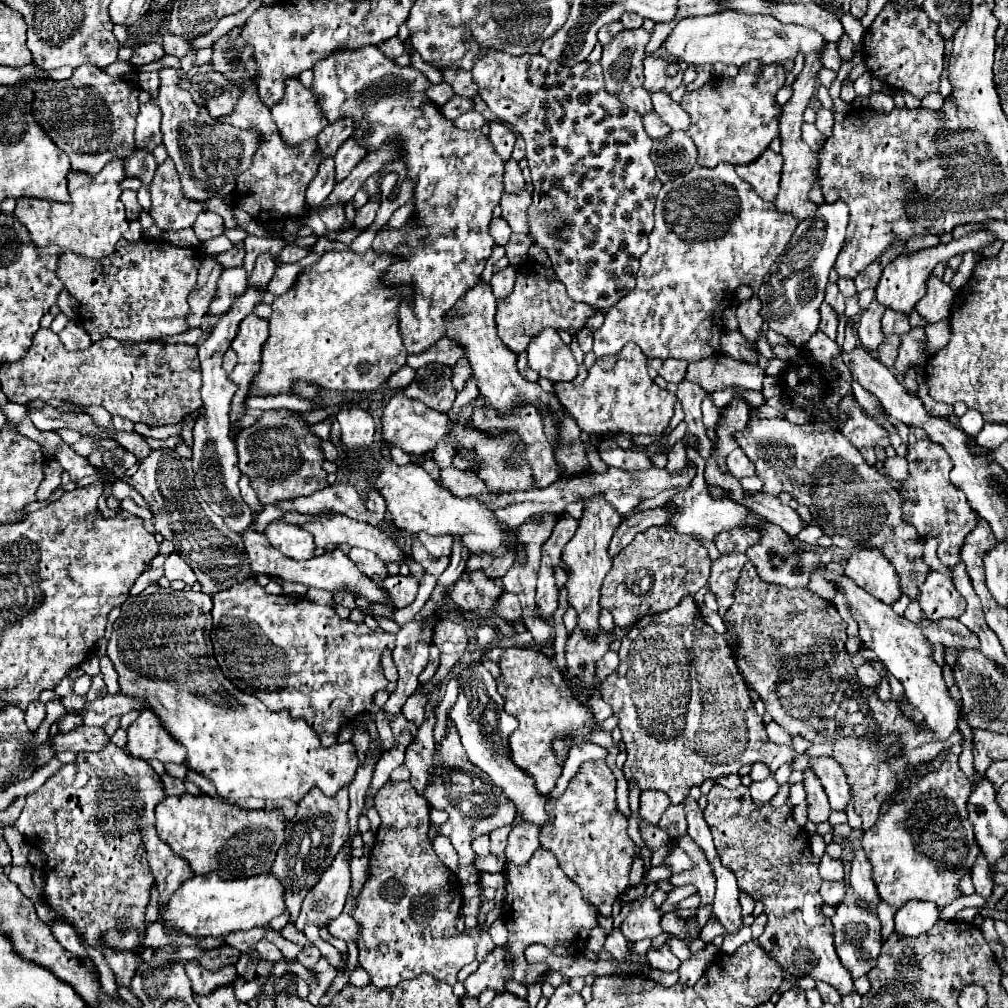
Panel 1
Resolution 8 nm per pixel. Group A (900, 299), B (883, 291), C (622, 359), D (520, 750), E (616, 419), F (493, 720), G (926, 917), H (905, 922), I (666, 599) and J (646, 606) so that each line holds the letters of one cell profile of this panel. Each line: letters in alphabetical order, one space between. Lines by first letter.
A B
C E
D
F
G H
I J

